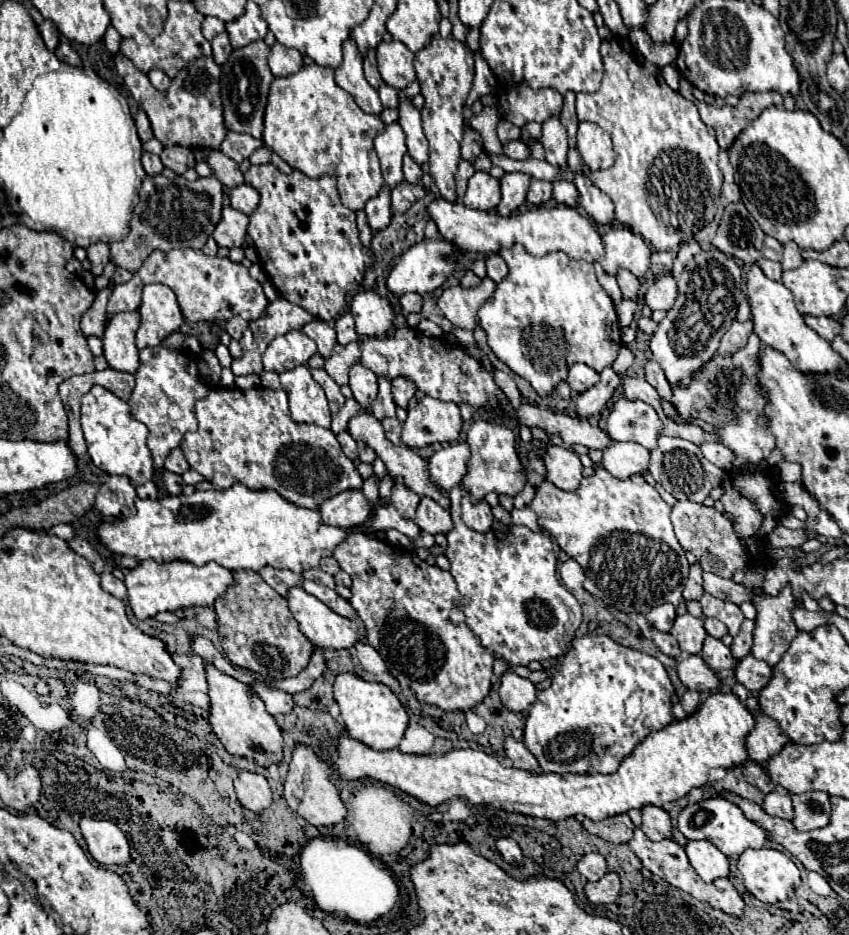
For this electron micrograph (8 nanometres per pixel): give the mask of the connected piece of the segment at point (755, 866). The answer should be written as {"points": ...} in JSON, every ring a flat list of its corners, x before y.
{"points":[[746,849,738,859,744,887,764,903,784,901,800,887,800,871,794,861,776,849]]}

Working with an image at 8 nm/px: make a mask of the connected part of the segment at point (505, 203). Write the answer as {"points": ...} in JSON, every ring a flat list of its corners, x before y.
{"points":[[506,173,502,177,502,201,496,207,498,215,512,215,524,201,526,201,526,189,530,183,530,175,524,173]]}

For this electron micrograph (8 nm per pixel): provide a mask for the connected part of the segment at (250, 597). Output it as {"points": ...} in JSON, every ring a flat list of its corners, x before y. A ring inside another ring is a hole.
{"points":[[246,569,234,571,234,583,214,601,214,609,222,649,234,665,272,681,294,677,308,665,314,645,298,629,286,599,266,585,258,573]]}

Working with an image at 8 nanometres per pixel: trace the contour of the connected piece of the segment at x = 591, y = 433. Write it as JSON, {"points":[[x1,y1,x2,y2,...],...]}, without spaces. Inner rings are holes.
{"points":[[520,405,518,409,520,423,528,427,542,427,544,431,562,437,566,445,582,443,588,449,600,449,606,447,606,443,612,443,612,439,602,431,598,425,592,425,586,417,578,415,568,415,568,413,558,413,550,409,540,409,536,405]]}

